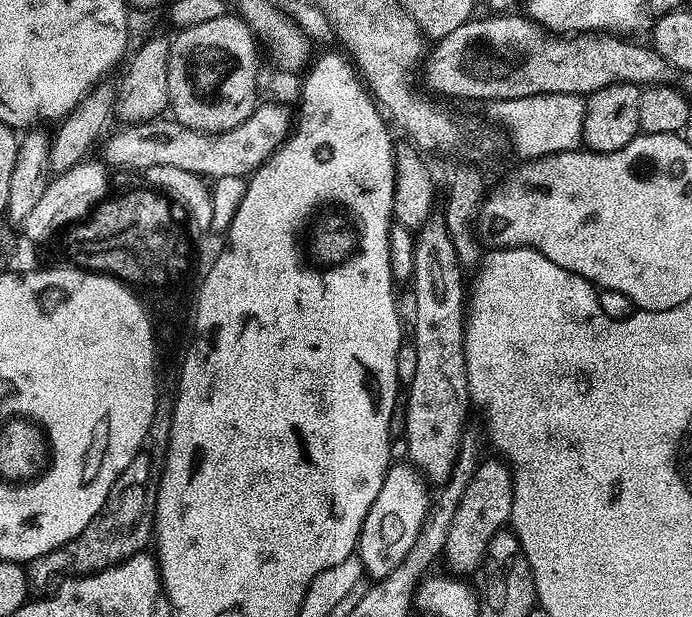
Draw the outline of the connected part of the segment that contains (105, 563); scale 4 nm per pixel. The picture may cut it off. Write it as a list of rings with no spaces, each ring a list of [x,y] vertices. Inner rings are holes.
[[[132,482],[129,488],[121,487],[92,521],[70,542],[42,554],[27,565],[28,578],[33,585],[48,584],[61,578],[71,578],[89,572],[101,572],[120,564],[135,552],[145,551],[154,536],[154,496],[143,488],[143,483]]]

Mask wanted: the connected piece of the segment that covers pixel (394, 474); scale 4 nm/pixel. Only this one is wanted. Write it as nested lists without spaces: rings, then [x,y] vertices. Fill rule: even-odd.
[[[408,462],[389,465],[382,489],[373,506],[363,520],[362,530],[357,540],[356,555],[359,557],[367,577],[373,581],[384,579],[396,570],[410,548],[417,541],[431,504],[432,492],[423,472]]]

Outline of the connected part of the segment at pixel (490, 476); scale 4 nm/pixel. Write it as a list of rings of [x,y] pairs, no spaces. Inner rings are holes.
[[[481,459],[478,470],[466,488],[458,511],[454,513],[454,523],[450,526],[450,534],[446,538],[443,555],[452,563],[451,571],[456,574],[475,573],[484,563],[488,547],[493,538],[512,519],[512,503],[514,502],[514,486],[512,485],[512,469],[503,459]]]

